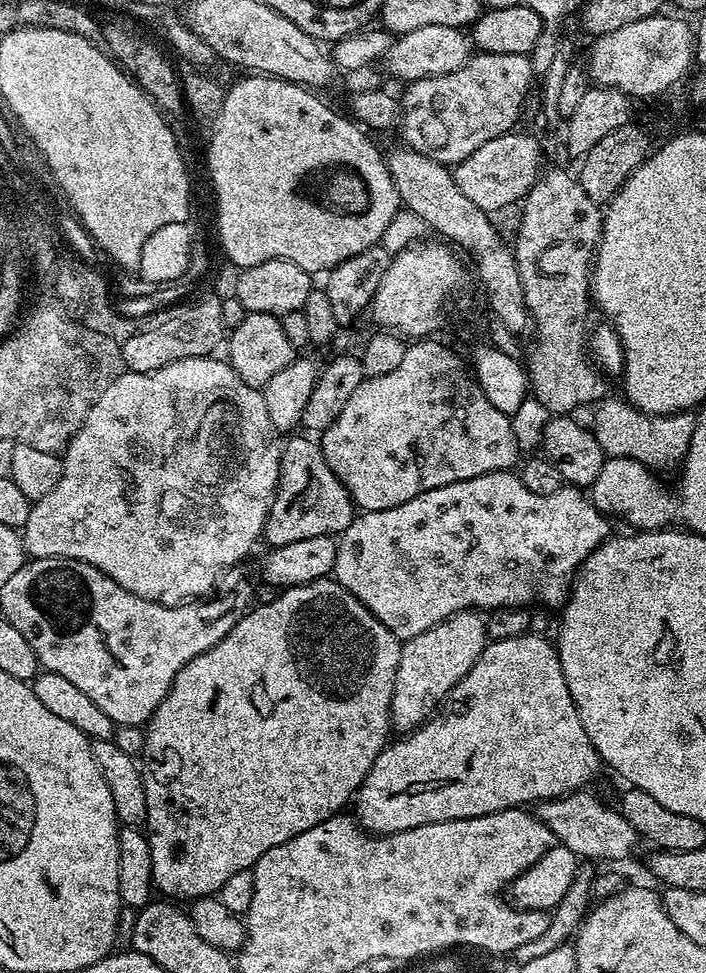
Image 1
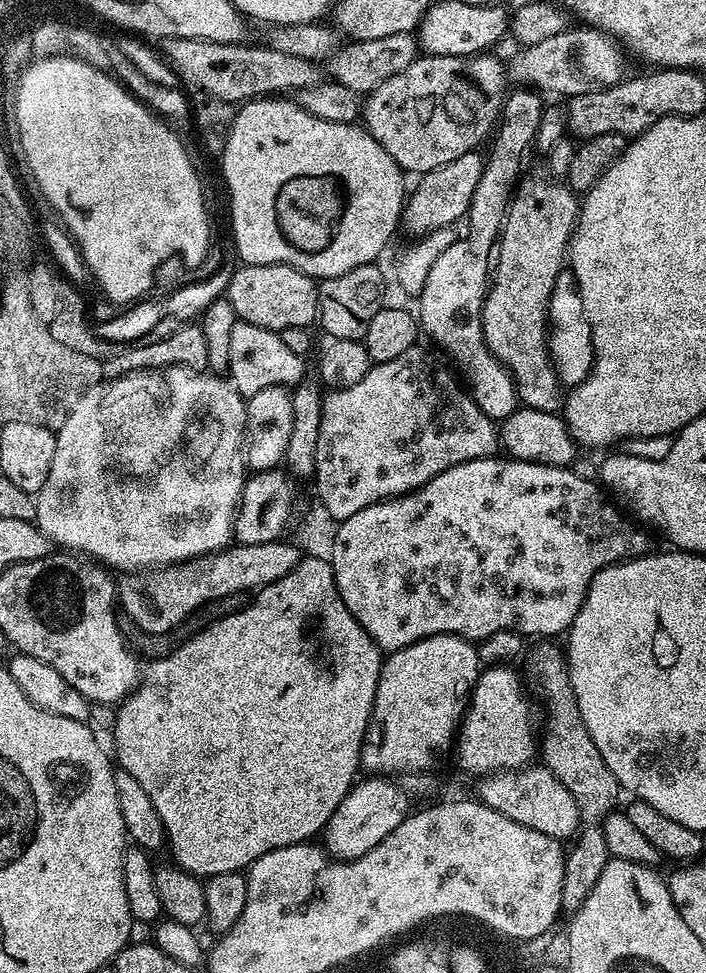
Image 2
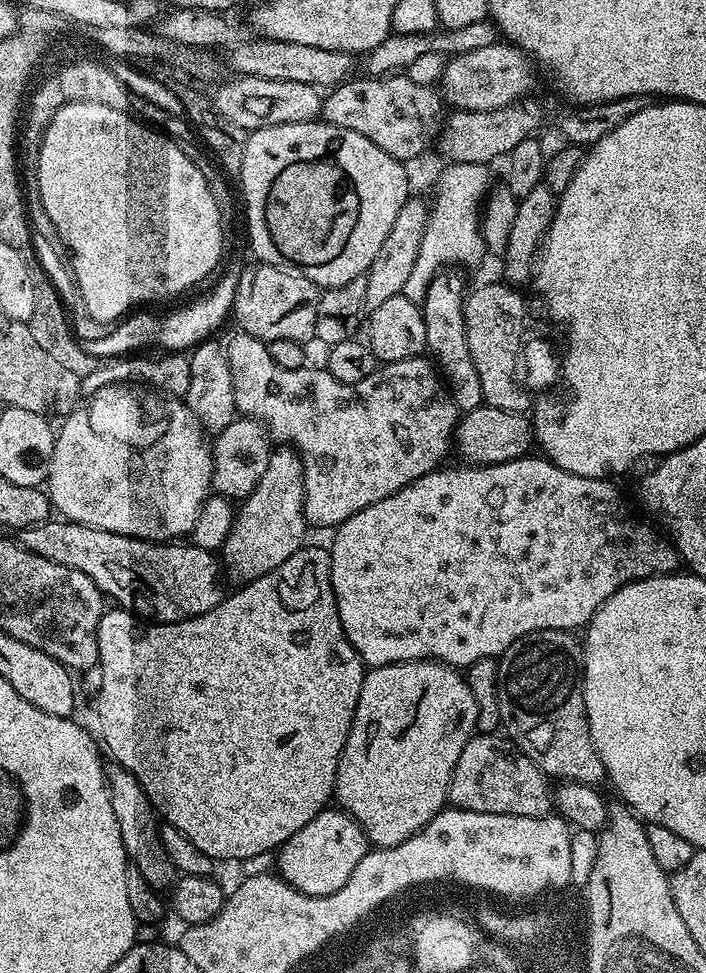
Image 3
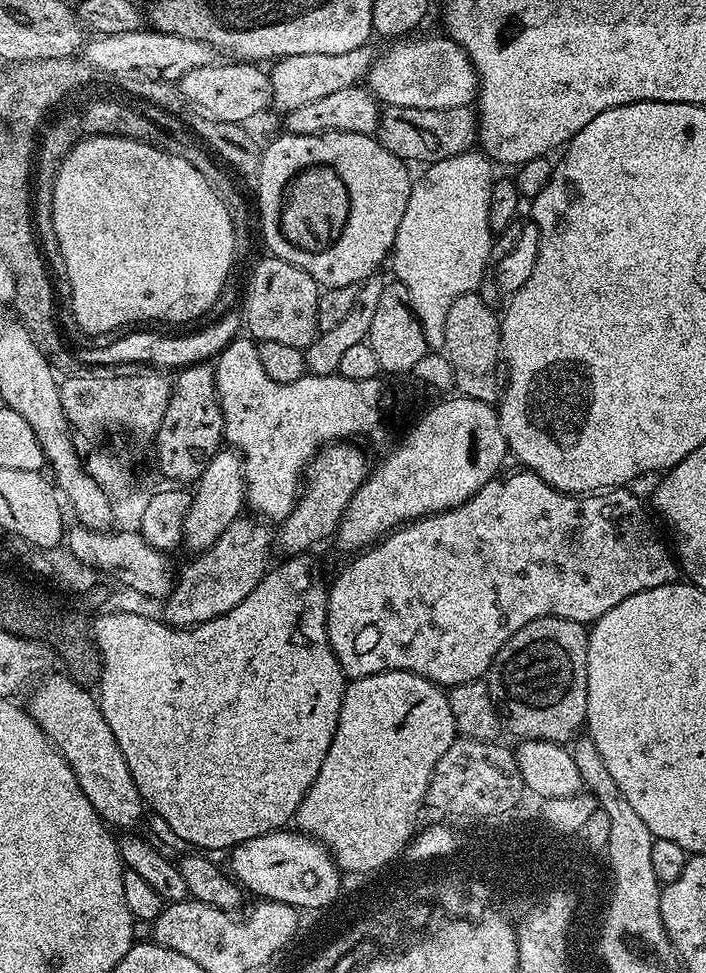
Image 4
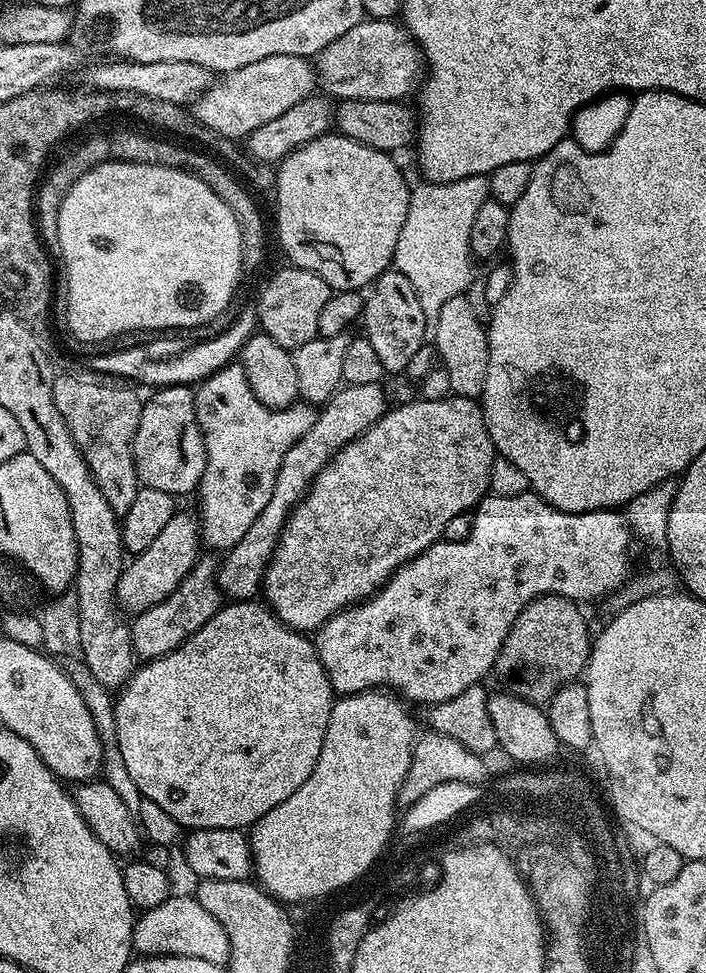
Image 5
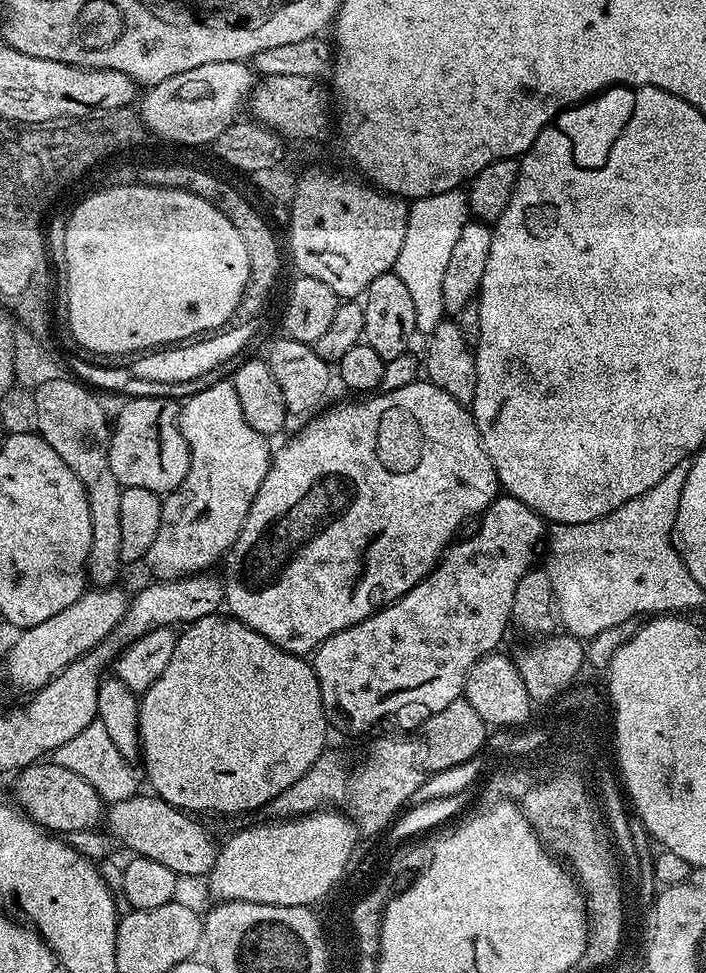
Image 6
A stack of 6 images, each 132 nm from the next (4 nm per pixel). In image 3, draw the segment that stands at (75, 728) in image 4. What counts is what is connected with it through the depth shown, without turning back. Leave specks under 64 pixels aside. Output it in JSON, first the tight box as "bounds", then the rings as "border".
{"bounds":[106,762,178,890],"border":[[[112,762],[107,765],[106,775],[114,818],[118,818],[118,830],[122,834],[122,846],[128,855],[129,865],[138,869],[150,887],[157,890],[171,889],[178,879],[178,873],[160,841],[161,821],[156,809],[149,802],[133,772],[127,772],[120,764]]]}

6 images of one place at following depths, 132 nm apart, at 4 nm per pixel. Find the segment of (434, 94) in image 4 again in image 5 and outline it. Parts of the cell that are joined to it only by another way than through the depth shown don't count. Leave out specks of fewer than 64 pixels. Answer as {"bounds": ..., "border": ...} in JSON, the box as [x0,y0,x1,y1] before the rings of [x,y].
{"bounds":[314,18,422,101],"border":[[[365,18],[358,26],[350,26],[342,38],[334,38],[330,46],[326,46],[315,57],[314,67],[318,84],[329,97],[342,100],[394,100],[403,101],[404,96],[413,95],[414,89],[422,80],[422,53],[413,40],[412,35],[403,23],[391,20]]]}

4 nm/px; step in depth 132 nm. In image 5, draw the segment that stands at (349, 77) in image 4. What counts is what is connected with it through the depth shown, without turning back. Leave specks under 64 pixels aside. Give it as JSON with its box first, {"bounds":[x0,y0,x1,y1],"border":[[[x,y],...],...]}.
{"bounds":[190,54,318,142],"border":[[[278,54],[262,58],[262,62],[250,62],[250,66],[223,73],[191,105],[190,111],[213,134],[240,142],[258,130],[258,126],[266,126],[266,122],[271,122],[273,118],[278,118],[278,114],[290,110],[290,106],[298,106],[302,98],[313,95],[317,88],[318,77],[311,59]]]}

